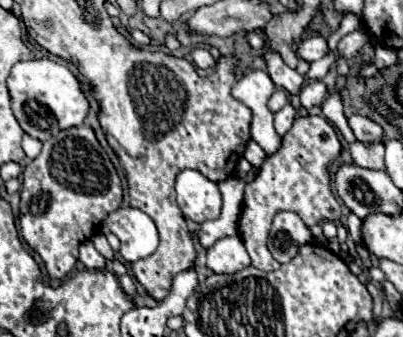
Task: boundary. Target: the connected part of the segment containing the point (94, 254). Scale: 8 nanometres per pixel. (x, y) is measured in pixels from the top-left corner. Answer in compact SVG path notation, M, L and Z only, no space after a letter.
M89 240L83 242L79 248L79 262L87 270L103 270L105 268L105 258L95 250L95 246Z

